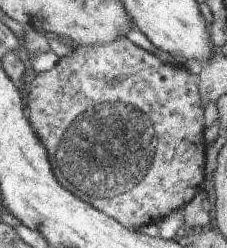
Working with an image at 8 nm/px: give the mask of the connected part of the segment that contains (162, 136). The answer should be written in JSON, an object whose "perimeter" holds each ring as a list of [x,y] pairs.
{"perimeter":[[[127,37],[120,38],[111,45],[103,47],[77,46],[68,57],[63,57],[58,65],[52,70],[33,75],[26,85],[30,92],[28,94],[29,119],[37,136],[48,148],[50,159],[53,161],[54,172],[63,187],[73,192],[75,196],[81,197],[85,202],[103,211],[106,215],[117,219],[124,227],[134,229],[155,224],[170,215],[173,211],[187,205],[197,193],[203,191],[205,181],[205,163],[207,163],[205,143],[205,111],[201,107],[201,95],[199,95],[199,83],[201,77],[186,71],[182,65],[165,64],[159,61],[153,53],[141,49],[137,43],[133,43]]]}

